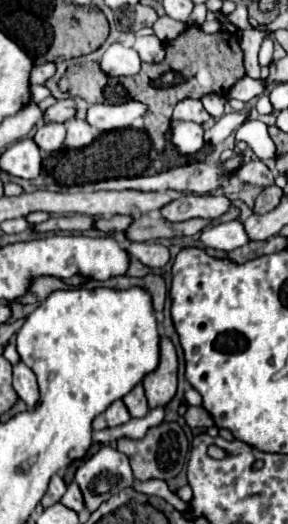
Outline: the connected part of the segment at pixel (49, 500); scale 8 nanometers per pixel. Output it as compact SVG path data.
M54 476L52 480L50 480L50 486L48 486L48 492L46 492L46 496L42 498L42 506L44 508L48 508L50 504L56 504L60 498L62 498L62 494L66 492L66 482L62 480L62 476Z

